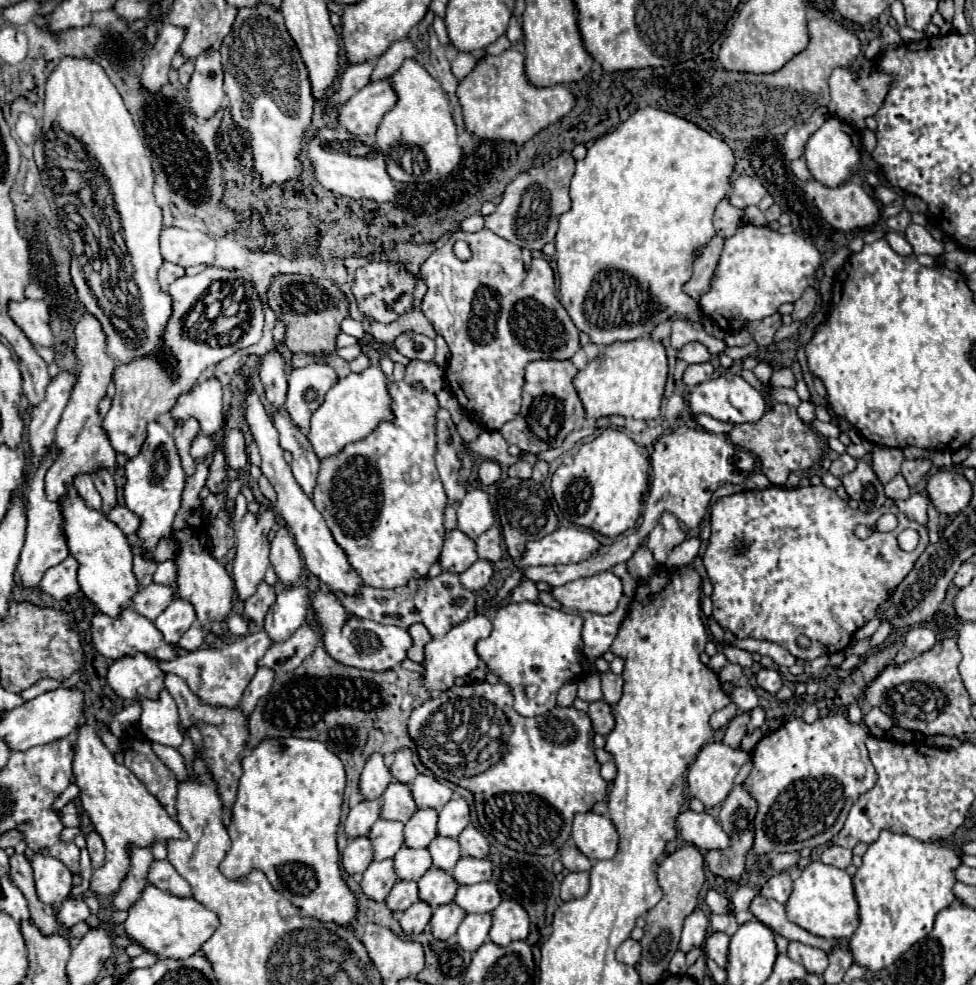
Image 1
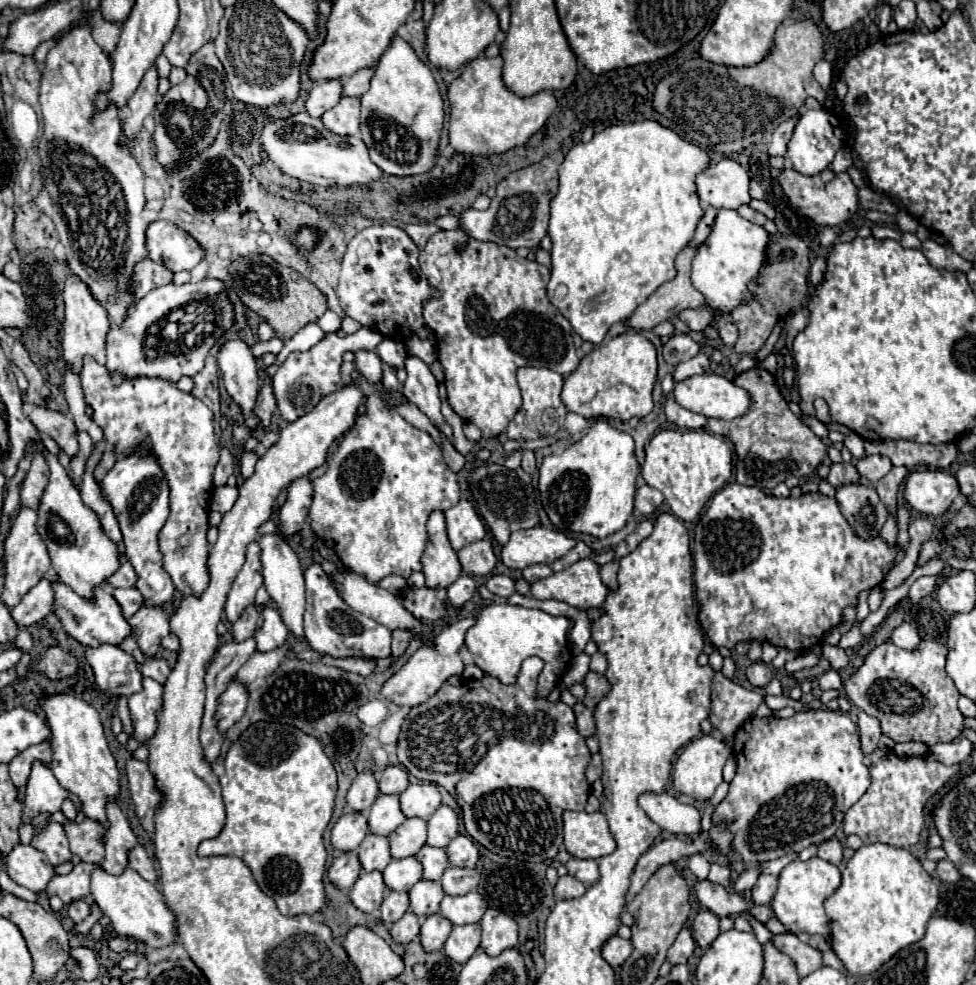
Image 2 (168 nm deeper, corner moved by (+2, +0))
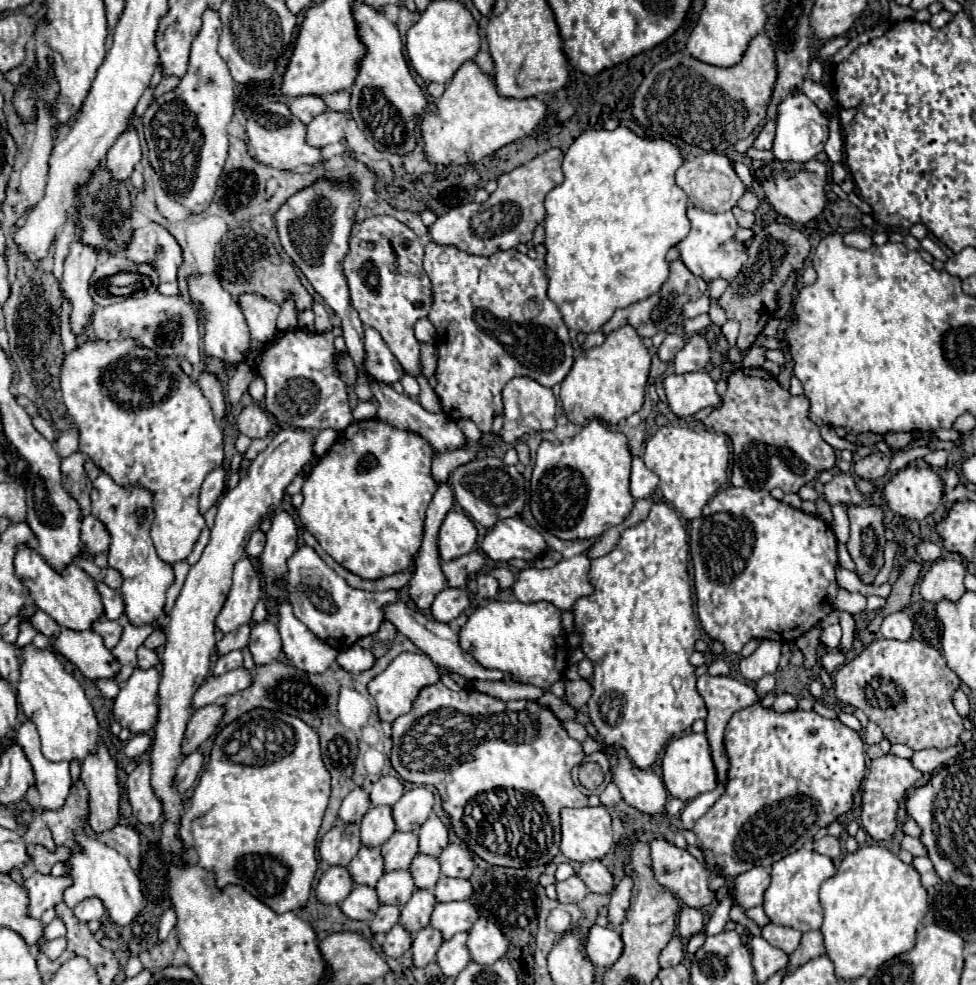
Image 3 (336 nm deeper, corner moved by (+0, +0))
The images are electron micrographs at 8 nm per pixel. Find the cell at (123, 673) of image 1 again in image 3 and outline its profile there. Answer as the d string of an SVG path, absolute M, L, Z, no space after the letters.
M64 628L54 640L54 648L90 680L112 678L118 672L118 662L92 630L78 632Z

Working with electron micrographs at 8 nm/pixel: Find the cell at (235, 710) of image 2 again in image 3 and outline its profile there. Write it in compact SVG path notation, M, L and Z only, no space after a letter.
M218 704L204 706L204 708L200 708L192 714L192 718L188 720L188 726L186 726L184 742L182 742L182 756L192 754L192 750L198 750L200 744L208 736L212 736L212 732L216 730L222 714L224 714L224 708L218 706Z

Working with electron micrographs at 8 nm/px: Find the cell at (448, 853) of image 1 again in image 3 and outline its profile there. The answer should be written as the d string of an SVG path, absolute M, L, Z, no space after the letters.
M416 854L416 858L412 860L408 872L412 874L416 888L432 892L436 882L438 882L438 878L440 878L440 862L438 862L436 856Z

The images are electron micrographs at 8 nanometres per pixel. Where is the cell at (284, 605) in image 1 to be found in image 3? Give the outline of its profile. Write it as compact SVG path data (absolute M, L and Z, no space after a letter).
M268 620L260 622L260 624L254 624L252 634L250 634L248 650L250 650L250 654L252 654L252 658L258 666L266 666L266 664L274 662L282 652L278 628Z

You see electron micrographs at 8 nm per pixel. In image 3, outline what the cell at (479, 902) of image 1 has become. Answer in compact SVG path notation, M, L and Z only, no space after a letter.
M446 902L436 904L430 924L436 928L444 940L450 940L458 932L468 932L478 920L478 910L470 902Z

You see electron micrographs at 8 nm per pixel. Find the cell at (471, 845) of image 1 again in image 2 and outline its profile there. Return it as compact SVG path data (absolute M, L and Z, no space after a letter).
M458 834L448 846L446 846L446 852L450 856L450 866L464 866L464 868L474 868L478 858L480 858L480 852L478 852L478 846L476 842L470 838L470 836L462 836Z

